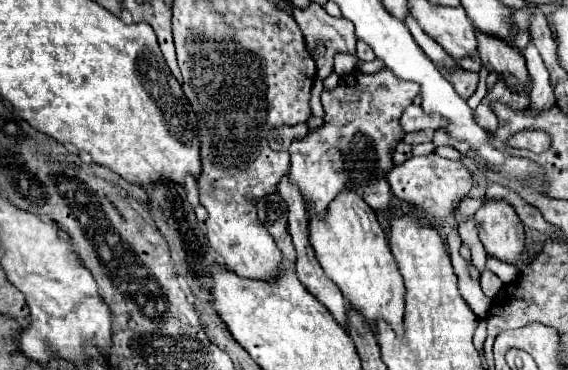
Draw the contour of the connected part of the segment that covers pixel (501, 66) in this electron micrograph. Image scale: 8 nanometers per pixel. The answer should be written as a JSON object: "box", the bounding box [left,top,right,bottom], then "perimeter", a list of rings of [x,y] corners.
{"box":[475,28,527,94],"perimeter":[[[475,28],[475,34],[477,34],[477,40],[479,40],[479,56],[481,56],[481,62],[483,66],[489,70],[489,72],[501,72],[505,76],[517,76],[519,84],[521,86],[521,94],[527,92],[527,68],[525,68],[525,56],[523,52],[515,52],[515,48],[507,48],[507,44],[499,44],[499,40],[491,40],[491,36],[481,36],[483,32],[477,32]]]}

